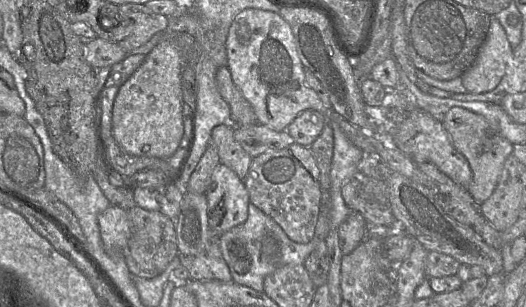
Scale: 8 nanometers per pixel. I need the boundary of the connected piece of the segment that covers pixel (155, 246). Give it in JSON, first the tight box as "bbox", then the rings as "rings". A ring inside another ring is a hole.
{"bbox":[123,206,178,279],"rings":[[[134,206],[127,210],[131,236],[123,249],[123,257],[131,275],[151,279],[160,275],[178,255],[174,221],[160,210],[151,211]]]}

